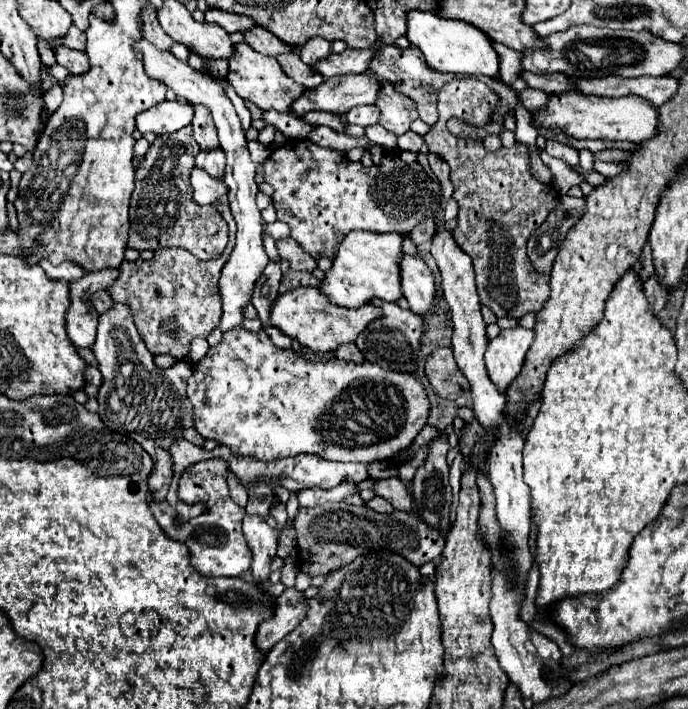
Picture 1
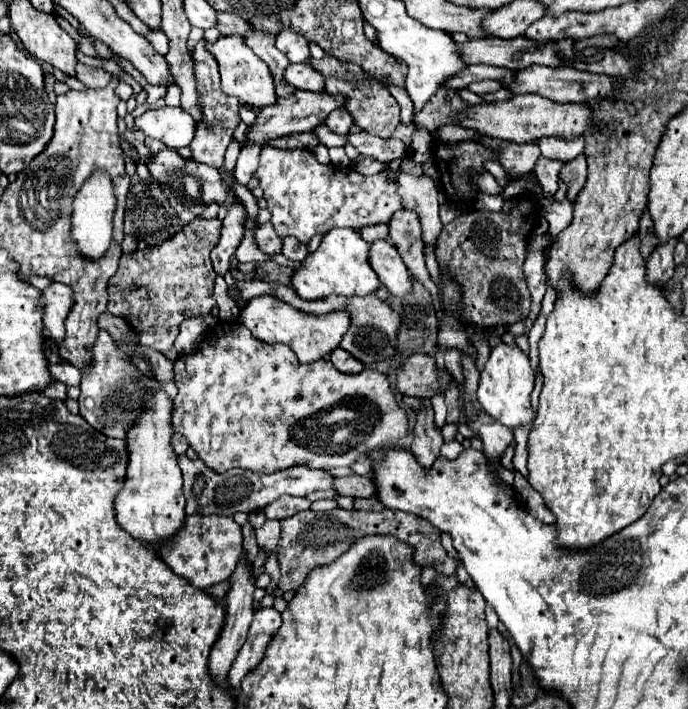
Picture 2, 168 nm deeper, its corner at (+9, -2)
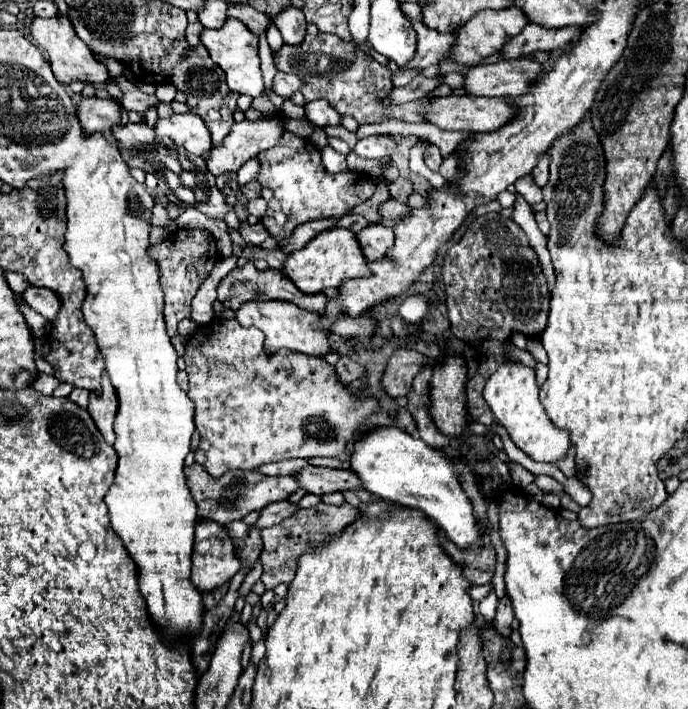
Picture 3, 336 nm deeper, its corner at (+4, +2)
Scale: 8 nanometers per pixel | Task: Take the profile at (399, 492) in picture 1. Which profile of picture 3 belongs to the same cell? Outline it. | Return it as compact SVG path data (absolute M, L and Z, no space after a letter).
M303 467L299 471L293 471L299 479L299 485L313 495L325 495L345 489L359 489L361 481L359 477L349 469L337 469L337 467Z

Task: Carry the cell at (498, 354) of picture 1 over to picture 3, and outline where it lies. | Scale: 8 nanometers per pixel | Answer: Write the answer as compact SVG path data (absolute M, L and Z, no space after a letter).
M511 361L501 365L487 381L483 389L483 397L491 407L497 421L507 429L513 443L525 451L533 461L539 463L557 463L569 451L569 433L553 425L549 415L545 413L539 401L539 387L535 383L535 371L525 367L519 361Z

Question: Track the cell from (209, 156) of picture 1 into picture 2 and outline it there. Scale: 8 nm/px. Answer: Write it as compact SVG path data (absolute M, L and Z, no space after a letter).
M200 41L194 49L194 65L196 65L196 87L200 93L200 105L204 109L204 119L196 129L196 137L190 143L192 159L204 165L210 165L214 169L222 169L224 165L224 153L228 143L232 141L232 133L240 123L240 101L238 97L228 97L220 91L220 73L218 63L214 61L214 55L206 49L206 41Z

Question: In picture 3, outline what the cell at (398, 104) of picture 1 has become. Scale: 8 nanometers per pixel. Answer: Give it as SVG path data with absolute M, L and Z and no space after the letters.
M319 33L315 37L307 35L299 47L283 45L281 51L273 55L273 63L277 71L295 73L297 77L301 77L301 93L305 95L305 101L327 99L333 109L337 109L341 115L355 117L361 125L391 119L391 105L381 103L385 95L383 89L393 89L391 71L389 67L377 63L373 57L363 53L355 43L337 39L331 33Z

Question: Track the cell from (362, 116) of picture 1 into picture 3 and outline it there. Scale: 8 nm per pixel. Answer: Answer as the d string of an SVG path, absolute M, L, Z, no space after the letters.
M323 99L311 101L305 105L307 119L317 125L317 127L327 127L327 125L341 125L341 115Z

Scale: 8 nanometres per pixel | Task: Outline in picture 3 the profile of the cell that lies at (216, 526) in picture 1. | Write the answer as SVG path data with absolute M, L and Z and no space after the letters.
M199 521L195 527L195 545L193 545L193 569L191 581L203 591L213 591L239 571L241 563L235 555L235 547L227 529L215 521Z

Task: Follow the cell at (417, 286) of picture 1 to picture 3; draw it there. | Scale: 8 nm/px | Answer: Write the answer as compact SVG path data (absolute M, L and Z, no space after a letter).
M381 223L365 227L355 237L357 237L361 253L365 255L367 261L383 259L385 253L389 251L389 247L393 245L393 231Z

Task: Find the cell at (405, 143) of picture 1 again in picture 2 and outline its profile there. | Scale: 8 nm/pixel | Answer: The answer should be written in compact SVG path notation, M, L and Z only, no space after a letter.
M360 131L358 135L348 133L346 139L348 139L348 143L352 143L352 145L360 151L360 155L378 159L378 161L382 161L382 163L390 163L392 159L404 157L404 155L408 153L406 145L404 145L400 139L396 139L396 137L380 139L380 137L374 137L374 135L370 135L370 133Z

